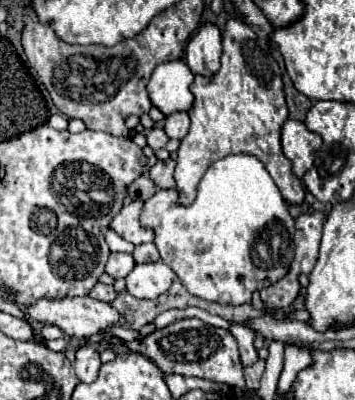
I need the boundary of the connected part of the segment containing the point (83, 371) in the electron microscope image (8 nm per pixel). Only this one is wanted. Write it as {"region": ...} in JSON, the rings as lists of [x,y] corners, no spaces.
{"region":[[[83,346],[77,350],[77,360],[75,360],[75,374],[79,378],[79,382],[93,382],[97,378],[97,372],[101,368],[101,362],[99,362],[99,354],[93,346]]]}

